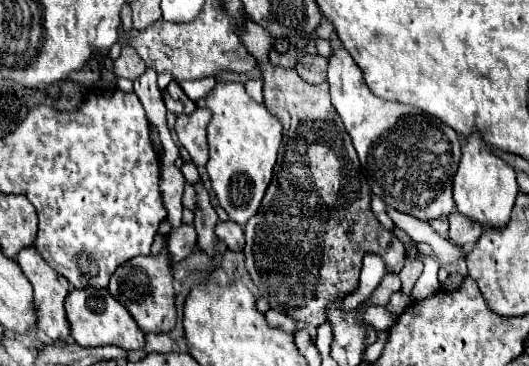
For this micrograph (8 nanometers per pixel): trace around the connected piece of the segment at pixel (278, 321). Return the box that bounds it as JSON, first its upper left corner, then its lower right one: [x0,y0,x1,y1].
[266,311,296,333]

